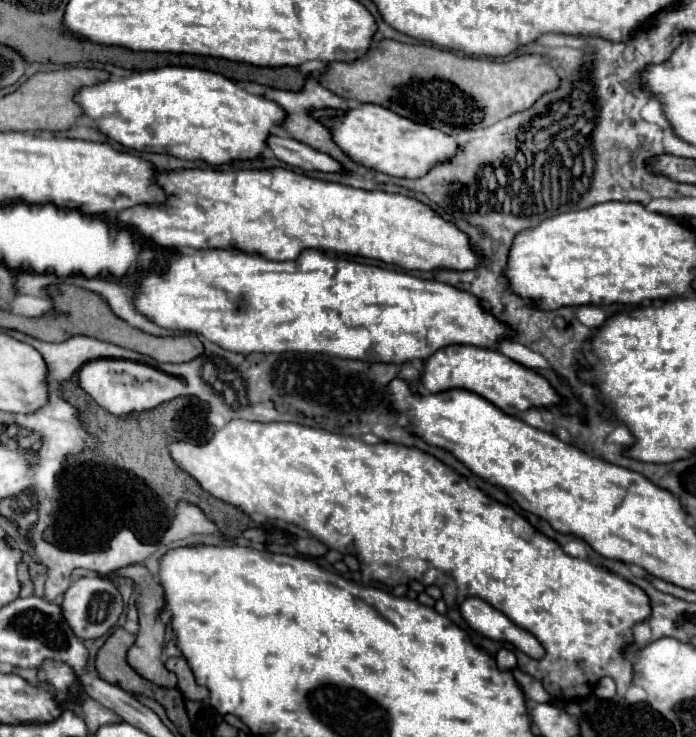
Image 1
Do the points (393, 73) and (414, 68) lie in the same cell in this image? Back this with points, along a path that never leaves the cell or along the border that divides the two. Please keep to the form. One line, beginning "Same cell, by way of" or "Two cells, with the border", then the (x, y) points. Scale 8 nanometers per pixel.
Same cell, by way of (403, 67)

